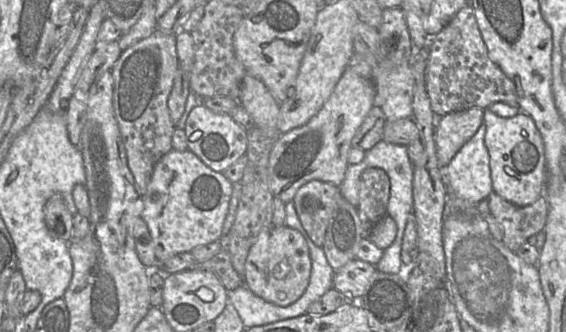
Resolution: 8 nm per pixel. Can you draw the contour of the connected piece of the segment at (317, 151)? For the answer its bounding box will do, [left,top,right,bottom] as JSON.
[267,67,375,203]

